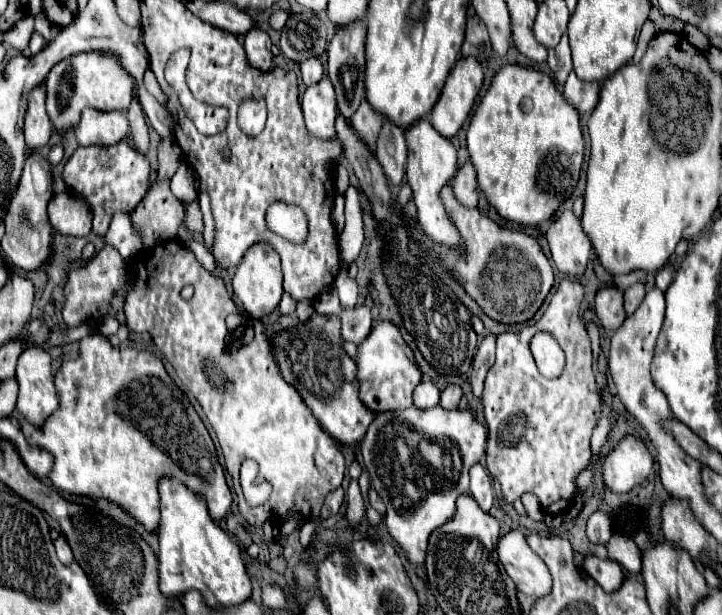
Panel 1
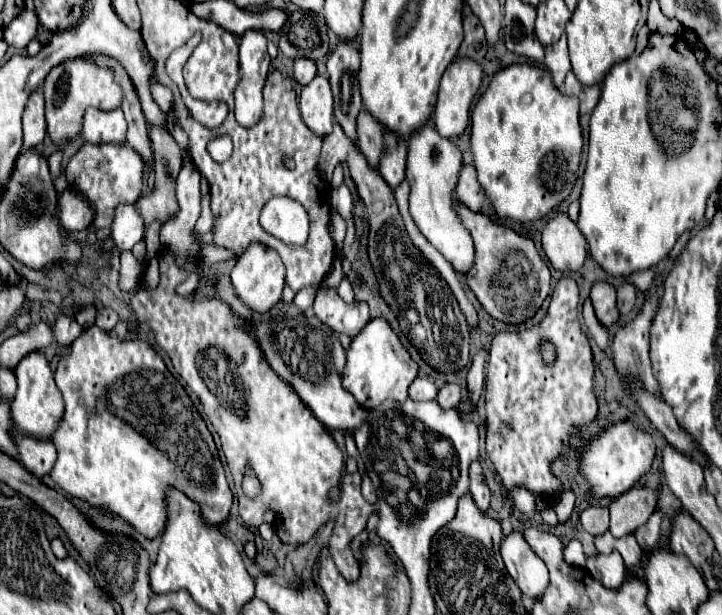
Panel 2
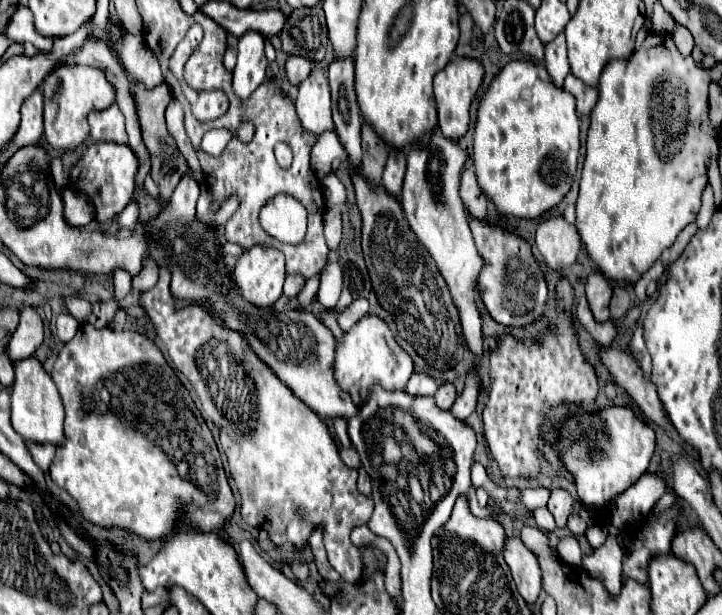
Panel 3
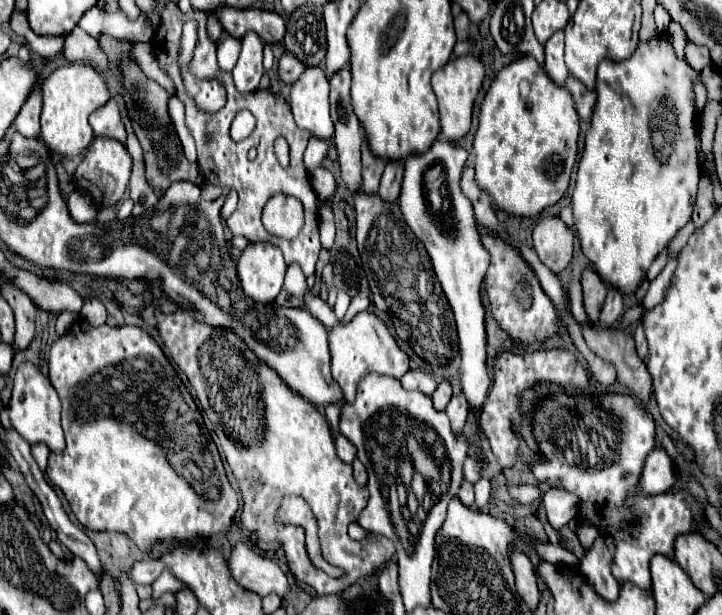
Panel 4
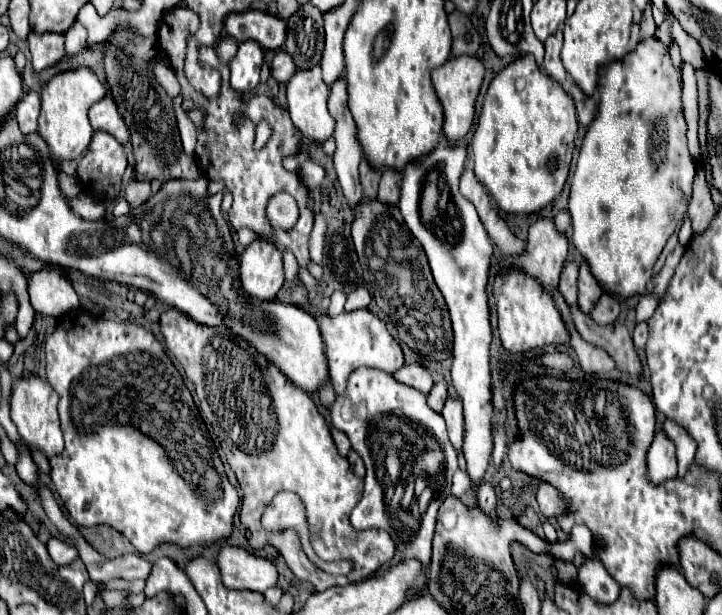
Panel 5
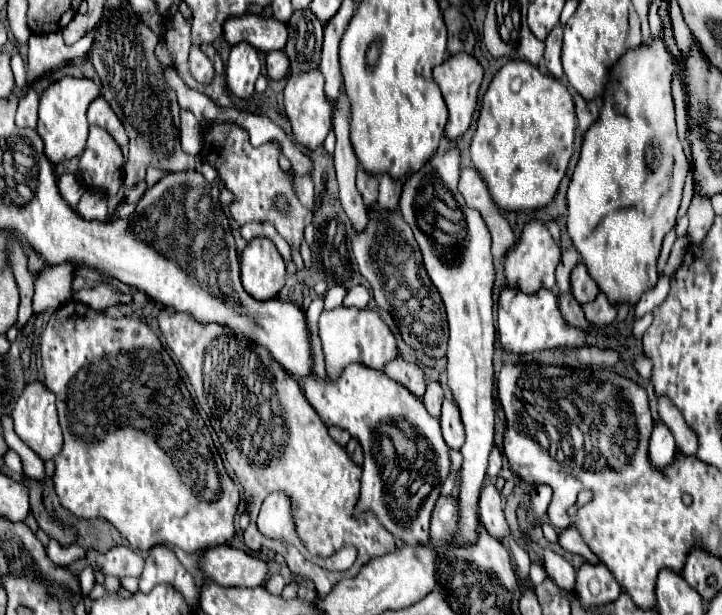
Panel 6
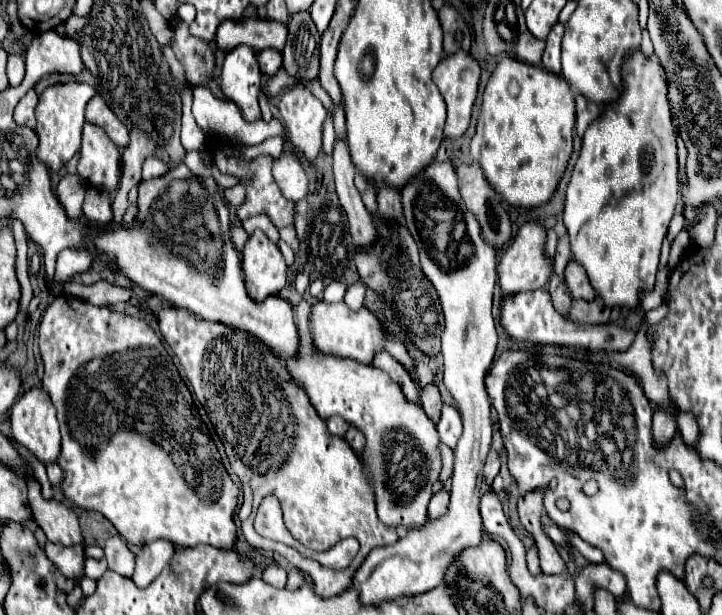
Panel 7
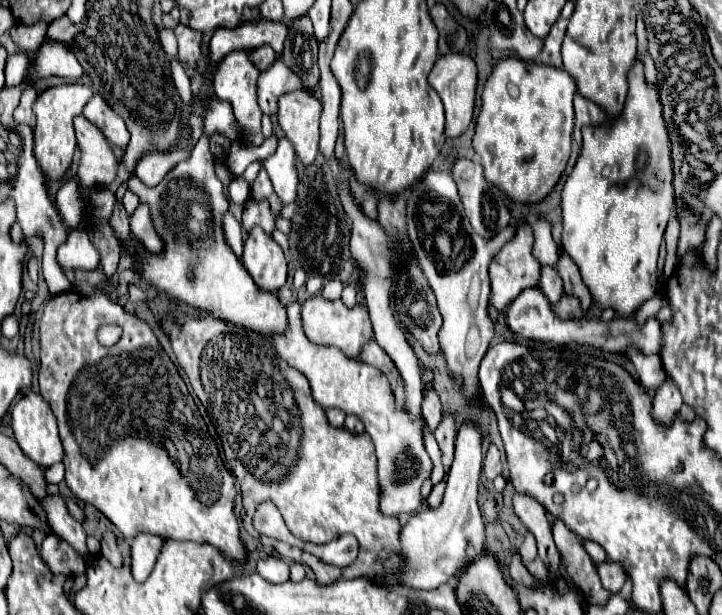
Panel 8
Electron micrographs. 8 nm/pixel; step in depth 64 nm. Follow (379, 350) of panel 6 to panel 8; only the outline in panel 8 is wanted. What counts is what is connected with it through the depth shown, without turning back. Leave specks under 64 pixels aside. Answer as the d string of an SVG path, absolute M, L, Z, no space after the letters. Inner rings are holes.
M314 296L302 302L302 328L310 342L320 346L334 346L342 350L348 358L356 358L356 352L360 352L360 344L372 336L372 324L368 320L368 310L362 304L356 304L354 308L348 308L342 304L342 300L324 300L322 296Z

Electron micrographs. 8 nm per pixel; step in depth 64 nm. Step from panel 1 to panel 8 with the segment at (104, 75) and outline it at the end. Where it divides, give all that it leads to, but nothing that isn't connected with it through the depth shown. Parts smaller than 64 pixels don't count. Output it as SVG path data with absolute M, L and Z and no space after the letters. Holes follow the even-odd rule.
M64 84L44 90L34 102L36 126L34 126L34 156L46 176L46 180L62 180L72 164L76 150L76 134L72 128L72 116L82 114L82 108L92 98L92 90L84 84Z

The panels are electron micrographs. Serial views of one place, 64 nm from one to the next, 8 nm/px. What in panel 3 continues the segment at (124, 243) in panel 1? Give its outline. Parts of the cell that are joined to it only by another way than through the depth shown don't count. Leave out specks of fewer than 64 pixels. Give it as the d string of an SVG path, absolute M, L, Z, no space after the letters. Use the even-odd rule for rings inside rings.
M130 200L126 204L126 208L118 214L118 226L120 228L134 228L136 222L138 222L138 204L134 200Z

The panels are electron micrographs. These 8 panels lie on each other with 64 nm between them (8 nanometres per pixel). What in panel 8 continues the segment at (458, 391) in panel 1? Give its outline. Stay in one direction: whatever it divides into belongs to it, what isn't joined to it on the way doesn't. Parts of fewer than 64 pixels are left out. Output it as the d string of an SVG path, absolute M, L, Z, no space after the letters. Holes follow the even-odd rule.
M424 390L422 414L424 414L424 422L426 422L426 428L428 428L428 430L434 430L434 428L440 424L442 408L440 408L438 394L436 394L434 390Z

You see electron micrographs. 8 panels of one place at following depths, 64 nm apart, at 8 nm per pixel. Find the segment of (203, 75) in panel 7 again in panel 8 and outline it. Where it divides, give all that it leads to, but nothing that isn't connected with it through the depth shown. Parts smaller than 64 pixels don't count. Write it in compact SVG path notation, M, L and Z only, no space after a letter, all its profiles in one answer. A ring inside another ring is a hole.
M178 24L174 28L174 34L178 38L178 56L180 56L180 62L184 66L190 66L190 64L196 64L202 54L200 54L200 32L184 26L184 24Z

